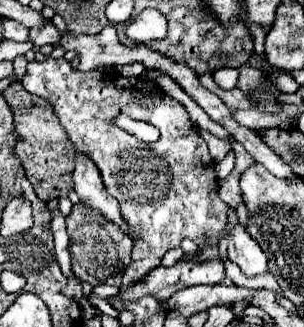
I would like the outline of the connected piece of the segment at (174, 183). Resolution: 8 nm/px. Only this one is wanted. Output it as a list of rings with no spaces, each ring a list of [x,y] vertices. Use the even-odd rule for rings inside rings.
[[[49,57],[41,63],[31,61],[21,83],[29,93],[45,97],[51,103],[75,149],[97,165],[103,185],[121,205],[121,215],[139,233],[133,245],[133,261],[123,273],[121,291],[157,267],[161,257],[169,249],[179,247],[185,237],[201,247],[207,245],[209,237],[213,245],[219,243],[229,207],[217,195],[219,179],[207,145],[179,101],[143,77],[123,77],[115,71],[101,73],[97,69],[83,73],[71,69],[63,57]],[[119,113],[155,125],[161,137],[155,143],[137,141],[111,125],[111,119]]]

